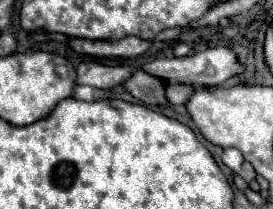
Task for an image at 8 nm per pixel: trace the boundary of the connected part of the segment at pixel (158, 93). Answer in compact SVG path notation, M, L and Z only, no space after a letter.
M138 70L134 72L134 76L124 84L126 90L142 100L144 104L150 104L150 106L162 106L166 104L166 98L164 98L164 88L166 88L166 82L160 80L160 78L154 78L154 76L148 76L146 72Z

